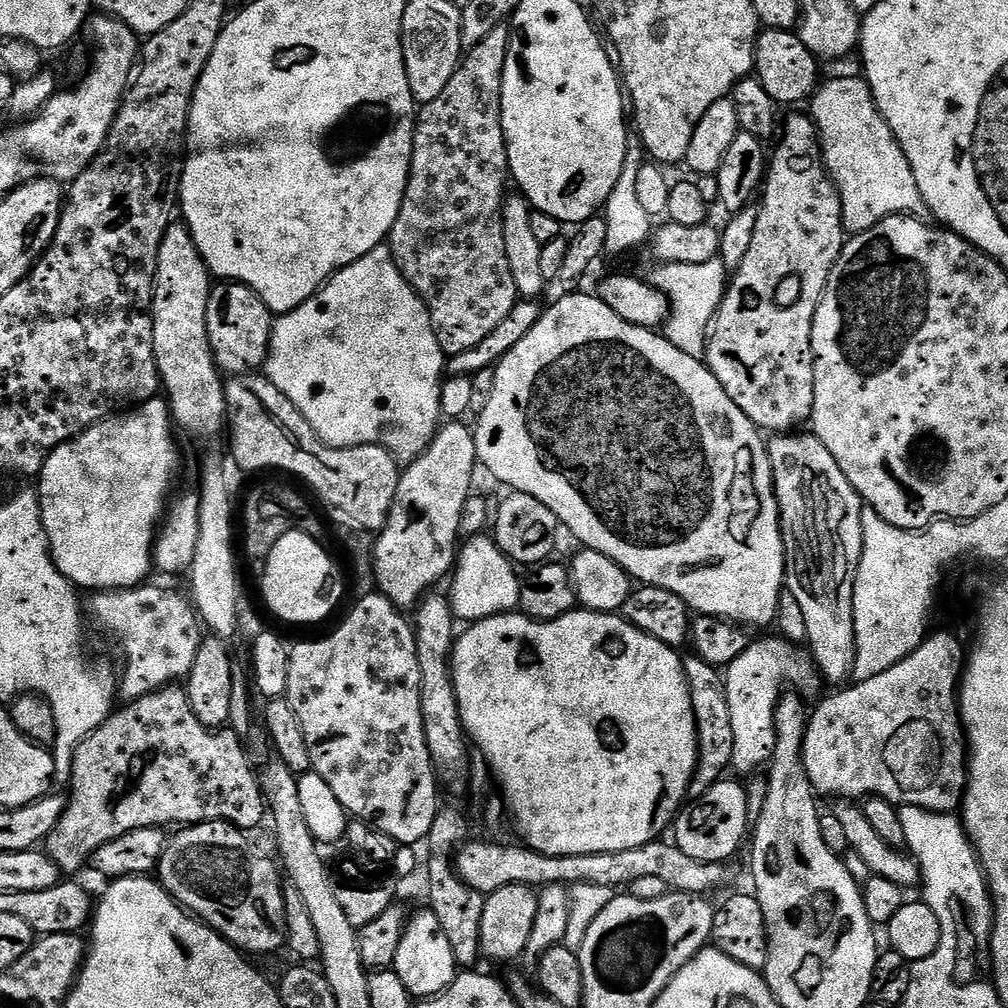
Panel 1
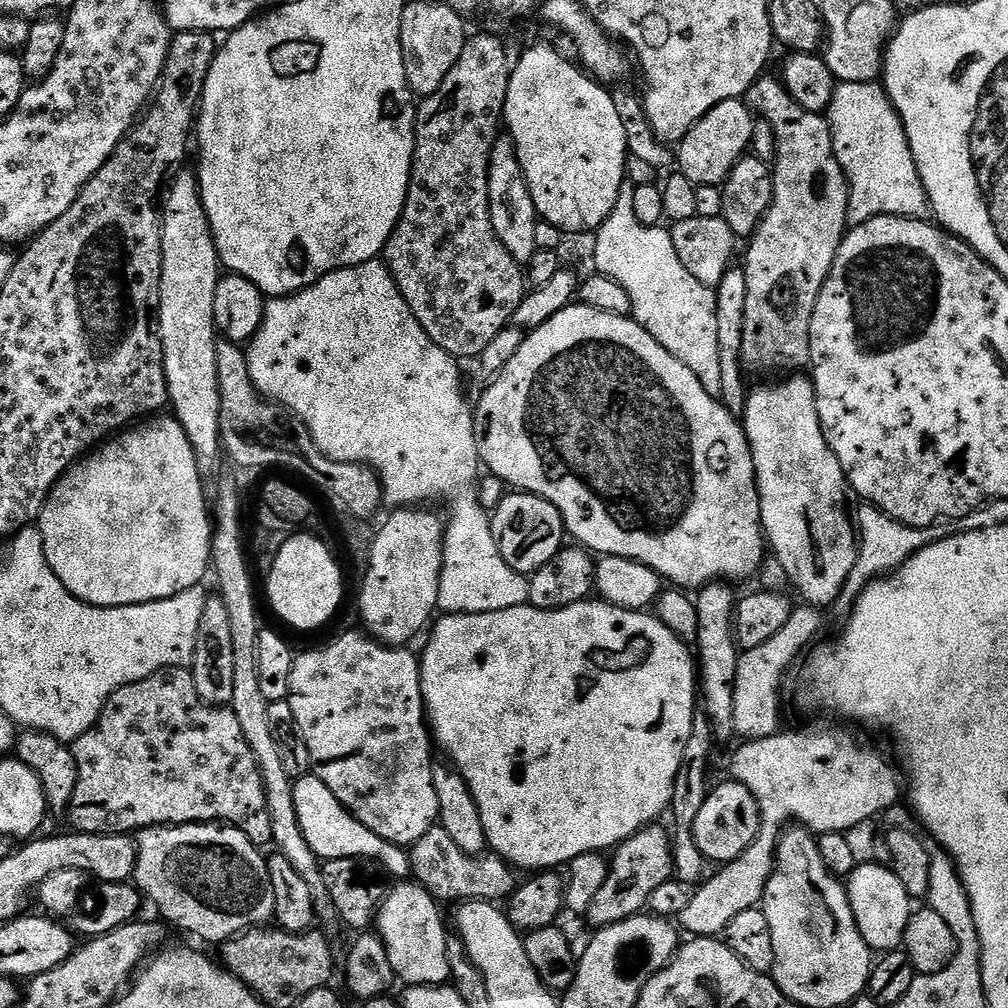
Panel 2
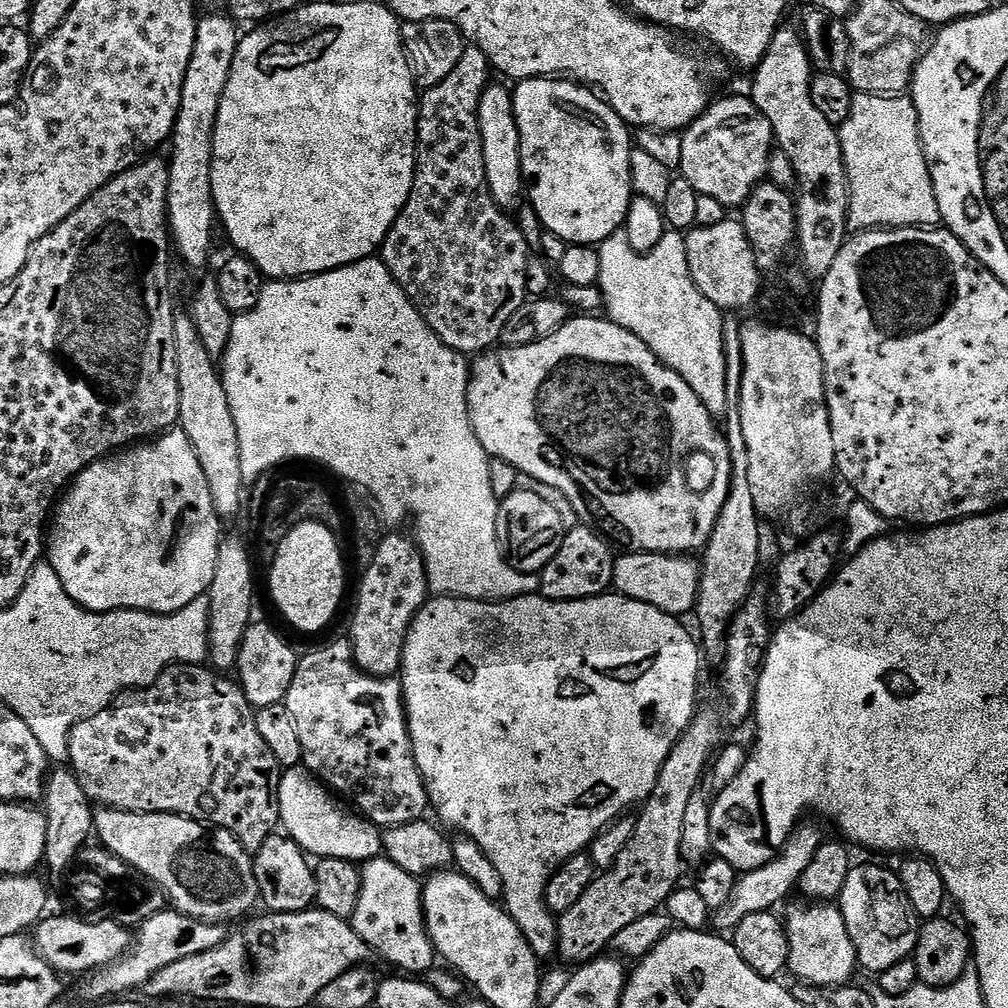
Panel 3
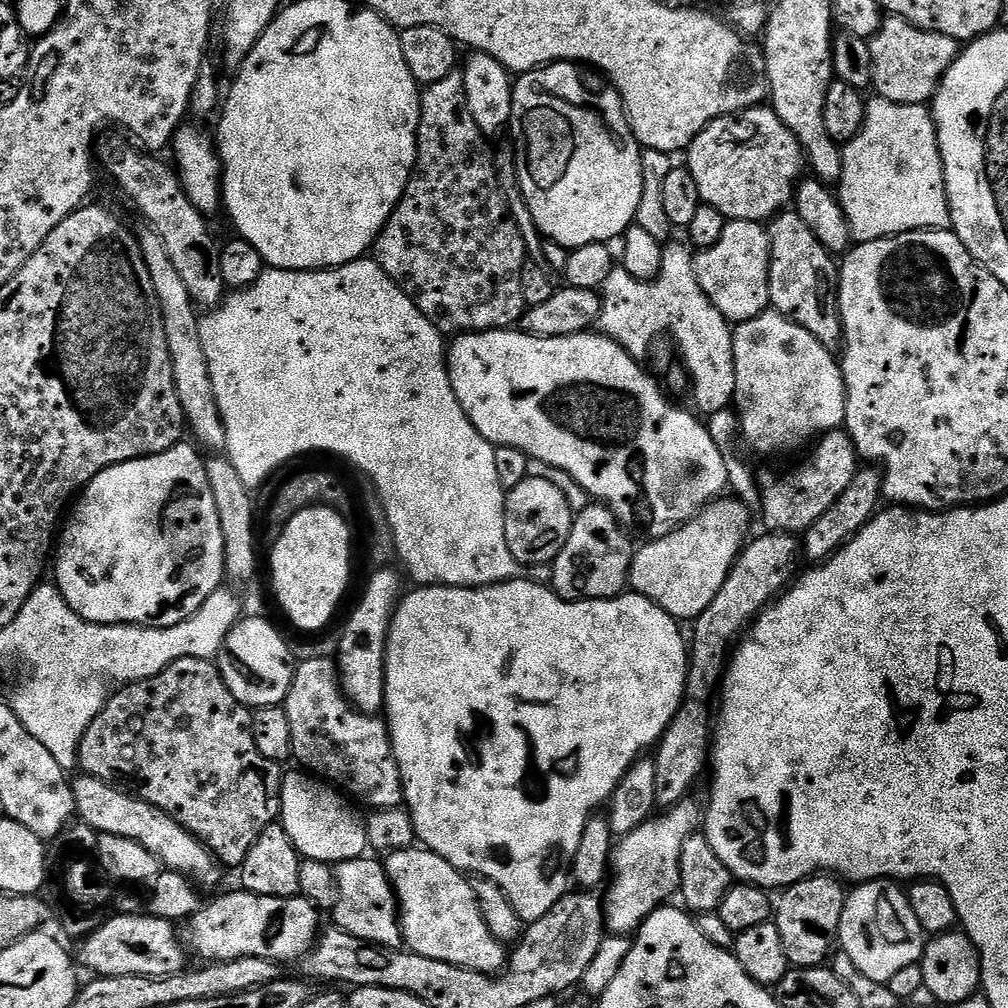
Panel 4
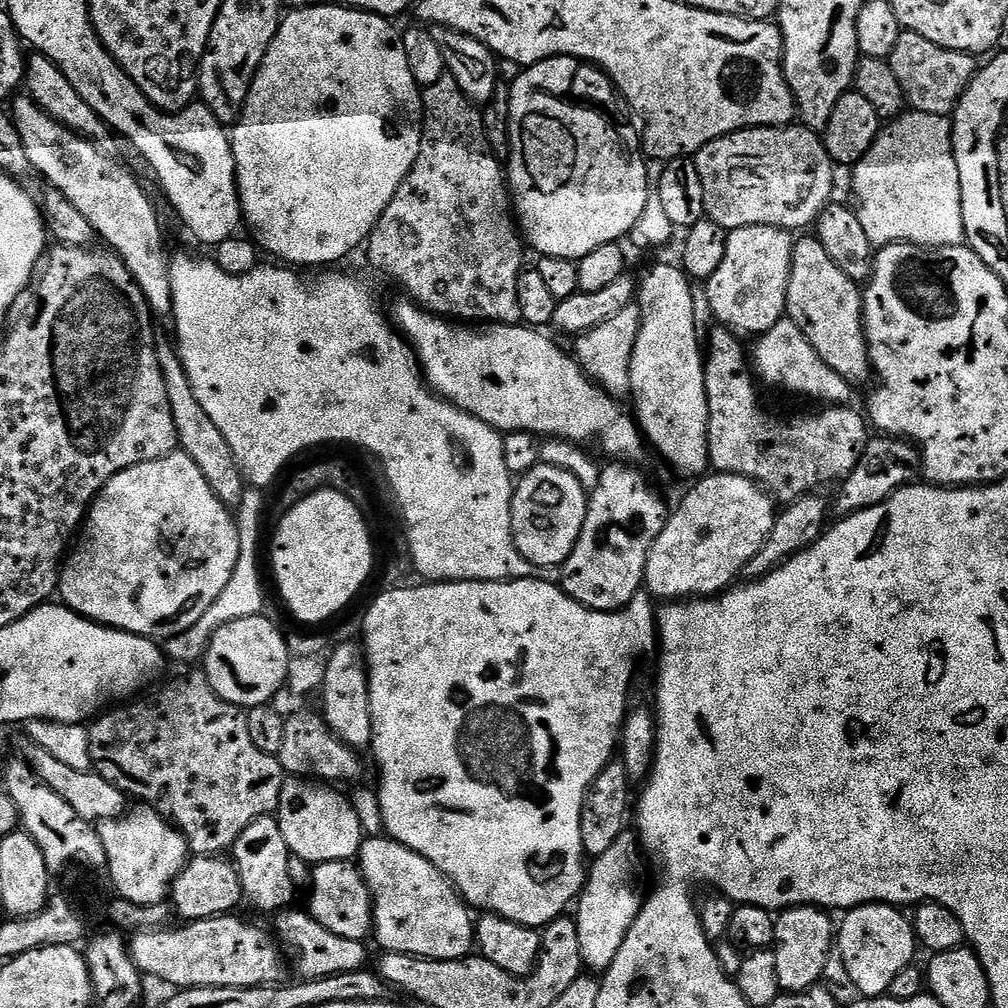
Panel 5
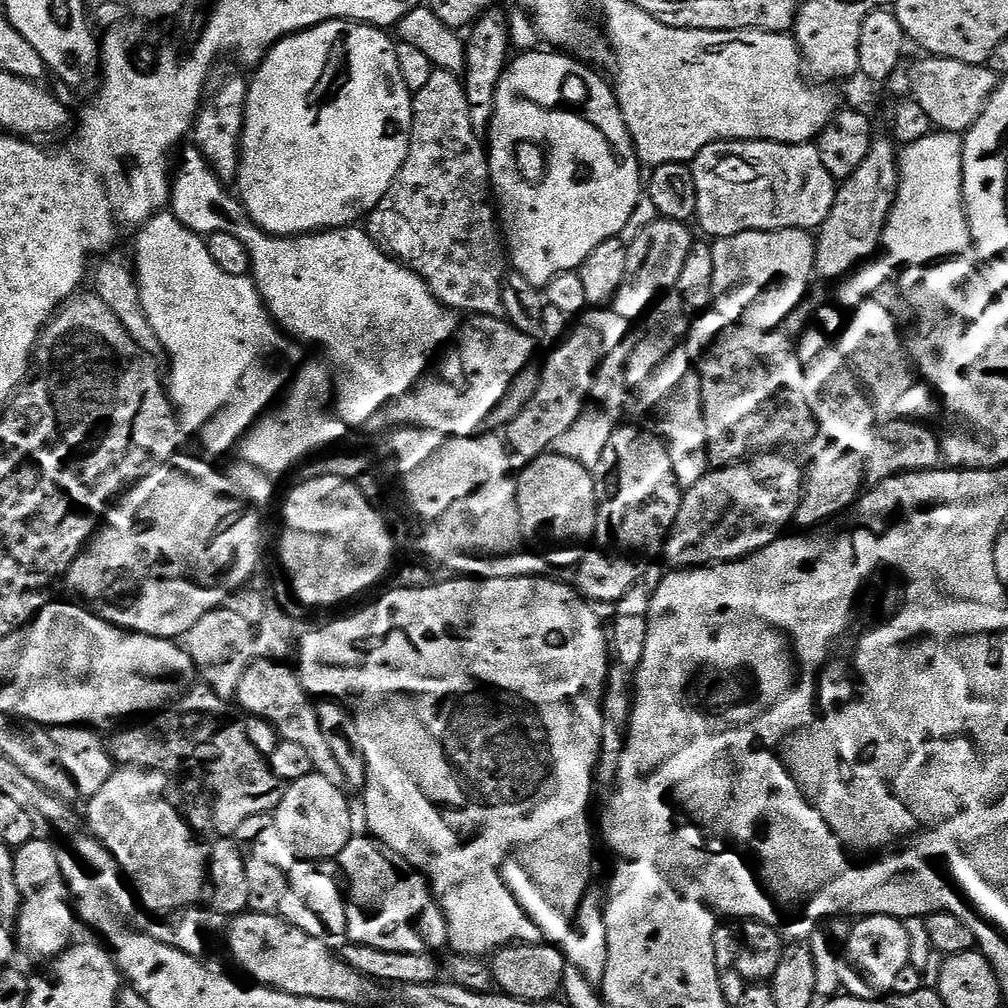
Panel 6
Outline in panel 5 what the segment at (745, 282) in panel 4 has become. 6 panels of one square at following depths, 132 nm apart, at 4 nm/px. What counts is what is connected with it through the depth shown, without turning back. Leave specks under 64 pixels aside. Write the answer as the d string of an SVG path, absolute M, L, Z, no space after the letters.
M746 226L728 232L726 254L718 265L718 270L706 281L706 299L711 315L717 316L723 327L745 337L759 337L768 332L779 320L786 316L786 286L792 269L792 245L794 236L789 229L774 226Z

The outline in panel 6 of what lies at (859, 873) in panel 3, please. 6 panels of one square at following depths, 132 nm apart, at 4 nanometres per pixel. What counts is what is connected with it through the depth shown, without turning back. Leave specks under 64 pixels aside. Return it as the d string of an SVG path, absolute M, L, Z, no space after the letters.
M866 916L855 921L852 933L842 950L840 963L840 987L847 995L859 1000L879 1000L892 991L896 975L913 959L912 936L907 932L905 921L895 920L892 916Z

